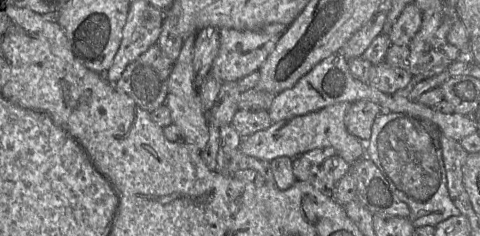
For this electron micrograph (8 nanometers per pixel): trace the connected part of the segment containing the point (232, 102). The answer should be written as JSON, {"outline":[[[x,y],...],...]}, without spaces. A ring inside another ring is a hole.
{"outline":[[[237,81],[223,82],[215,104],[208,111],[209,123],[218,127],[230,124],[238,110],[240,95]]]}

